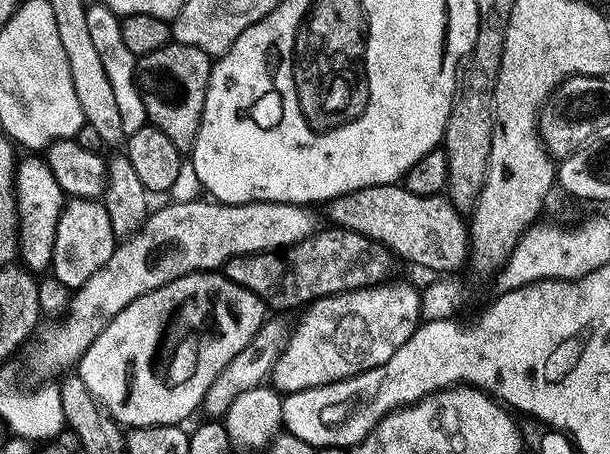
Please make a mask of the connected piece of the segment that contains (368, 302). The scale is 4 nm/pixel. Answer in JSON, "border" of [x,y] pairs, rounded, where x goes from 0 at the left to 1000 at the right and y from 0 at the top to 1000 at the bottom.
{"border":[[[643,617],[615,626],[610,634],[584,634],[574,643],[554,643],[551,652],[531,652],[505,672],[492,689],[493,707],[479,716],[467,769],[451,797],[446,852],[462,868],[521,855],[551,837],[587,828],[592,819],[634,797],[634,789],[641,789],[641,780],[648,780],[648,771],[654,771],[654,762],[661,762],[674,736],[680,736],[684,716],[693,705],[689,641],[657,617]]]}

